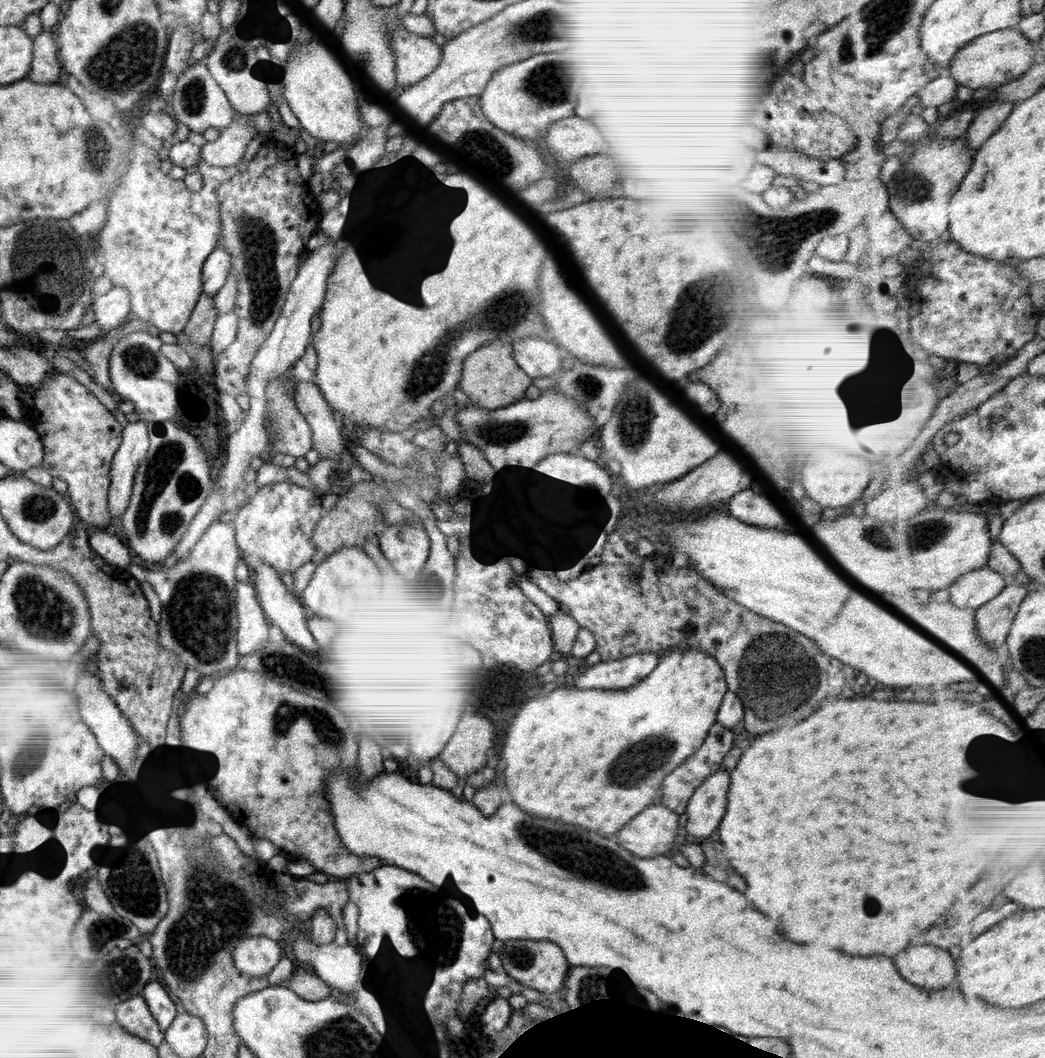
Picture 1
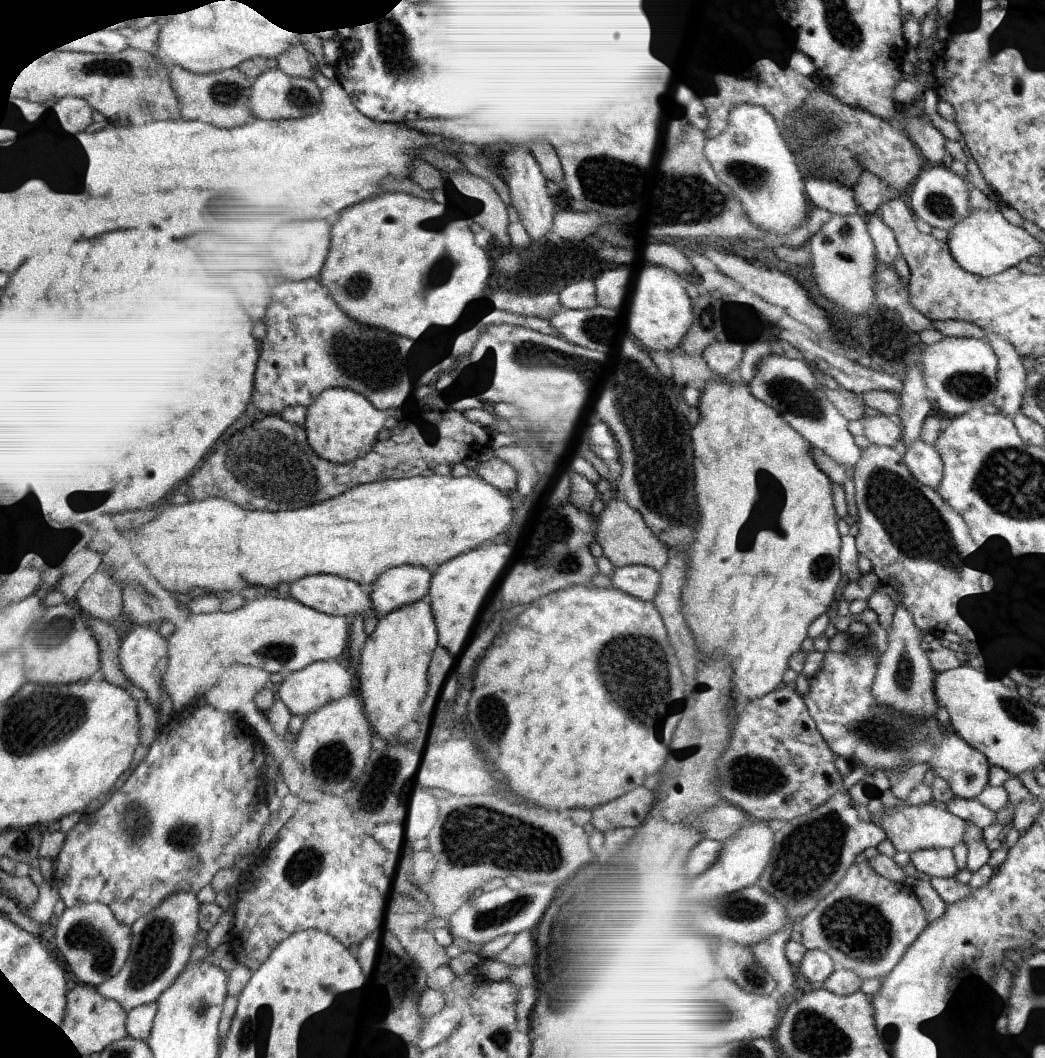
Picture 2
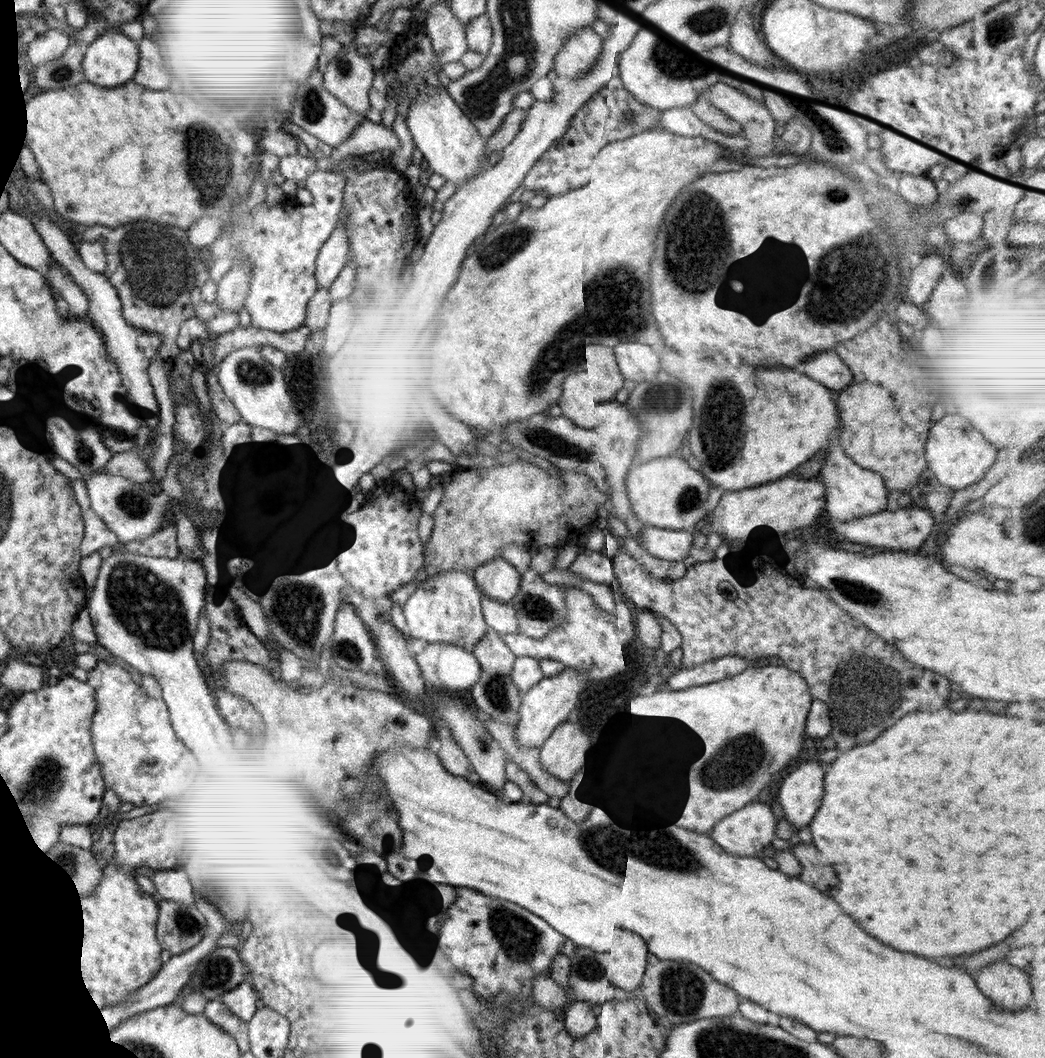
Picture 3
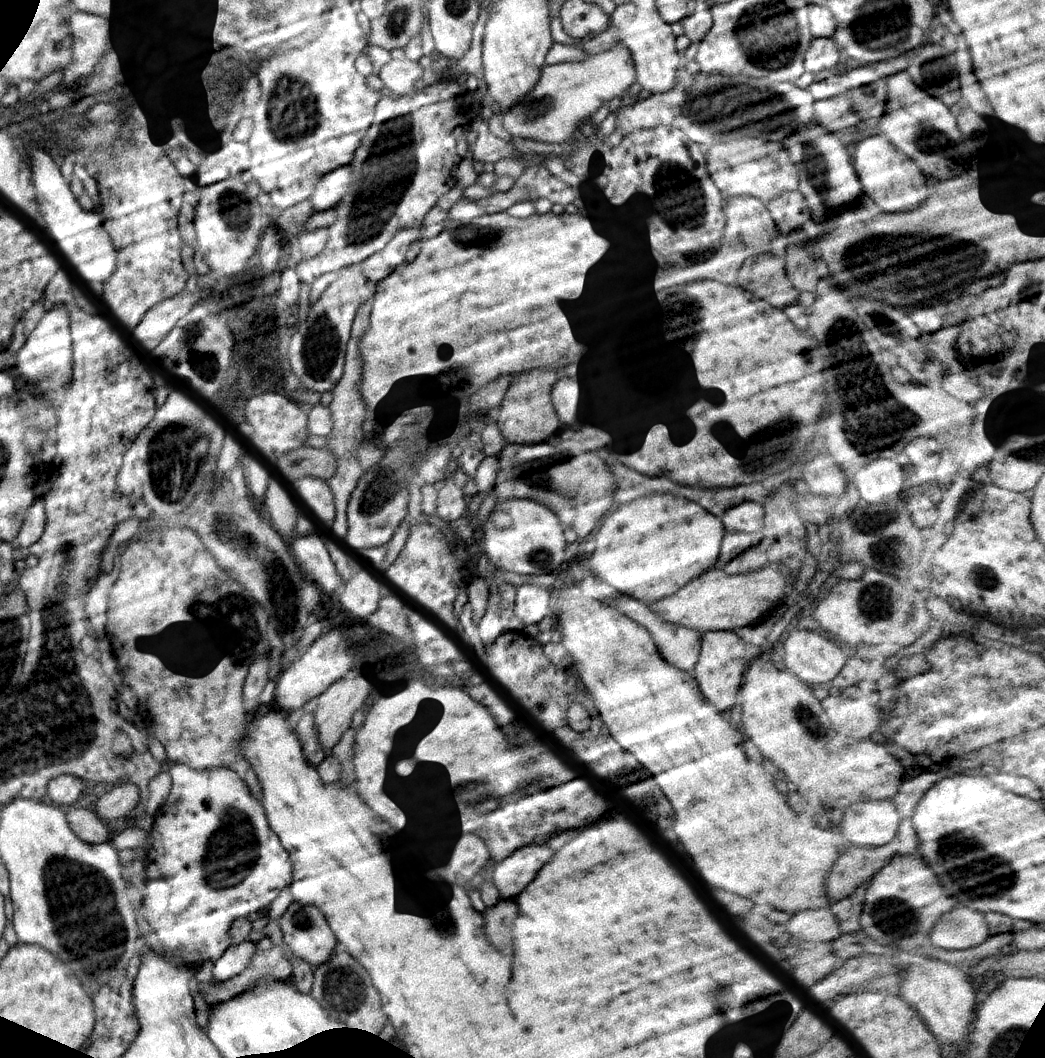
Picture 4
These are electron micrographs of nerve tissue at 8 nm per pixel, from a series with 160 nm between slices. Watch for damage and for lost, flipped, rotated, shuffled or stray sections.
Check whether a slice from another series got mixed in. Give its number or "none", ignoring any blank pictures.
none

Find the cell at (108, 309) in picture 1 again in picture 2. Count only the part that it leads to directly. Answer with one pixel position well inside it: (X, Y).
(1009, 384)

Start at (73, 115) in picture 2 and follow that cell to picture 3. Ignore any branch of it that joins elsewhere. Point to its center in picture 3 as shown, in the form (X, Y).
(862, 1052)

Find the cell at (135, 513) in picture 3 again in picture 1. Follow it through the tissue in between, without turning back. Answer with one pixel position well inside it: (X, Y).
(38, 516)

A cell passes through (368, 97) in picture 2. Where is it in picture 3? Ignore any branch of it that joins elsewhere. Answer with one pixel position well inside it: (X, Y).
(501, 945)

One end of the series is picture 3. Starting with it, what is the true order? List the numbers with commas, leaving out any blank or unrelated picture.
3, 1, 4, 2

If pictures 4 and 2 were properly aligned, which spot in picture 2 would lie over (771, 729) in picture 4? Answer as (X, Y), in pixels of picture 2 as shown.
(265, 621)

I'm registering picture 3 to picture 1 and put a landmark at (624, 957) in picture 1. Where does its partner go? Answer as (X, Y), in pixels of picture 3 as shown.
(704, 955)

